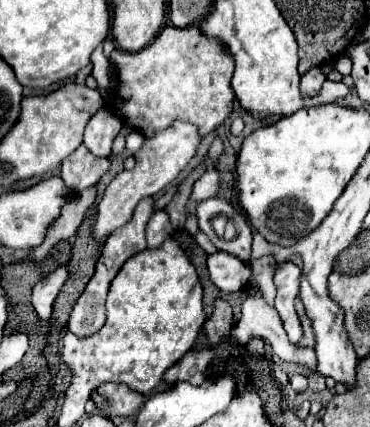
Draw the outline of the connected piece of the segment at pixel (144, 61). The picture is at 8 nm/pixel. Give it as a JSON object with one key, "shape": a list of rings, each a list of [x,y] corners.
{"shape":[[[167,26],[141,52],[115,48],[111,62],[117,66],[117,88],[105,106],[109,104],[123,124],[141,132],[145,138],[153,138],[153,134],[173,126],[173,122],[189,122],[197,126],[203,140],[233,112],[235,94],[231,76],[235,60],[227,52],[227,46],[217,38],[201,34],[199,26]]]}

